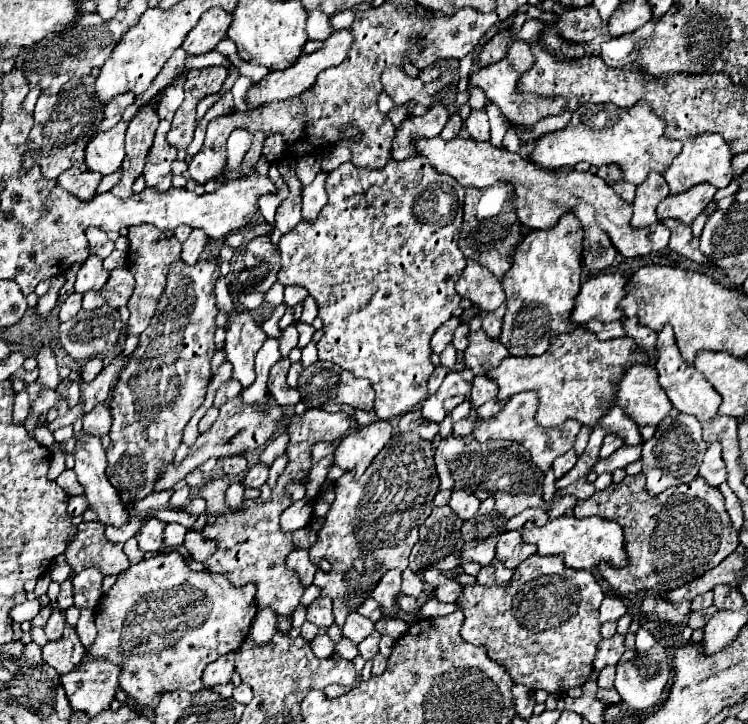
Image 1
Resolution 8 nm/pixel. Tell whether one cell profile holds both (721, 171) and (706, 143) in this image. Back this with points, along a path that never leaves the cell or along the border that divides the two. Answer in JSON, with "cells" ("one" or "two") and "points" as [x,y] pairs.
{"cells":"one","points":[[713,157]]}

